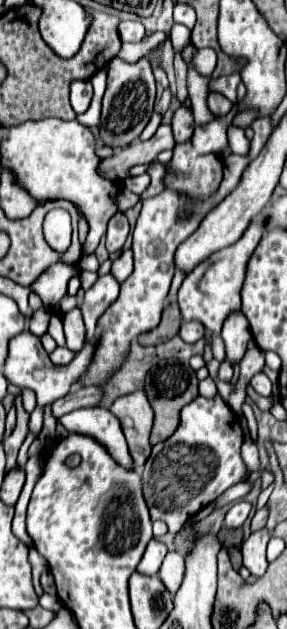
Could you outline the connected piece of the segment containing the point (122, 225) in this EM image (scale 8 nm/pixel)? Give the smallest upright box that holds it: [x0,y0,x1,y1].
[107,212,129,252]

